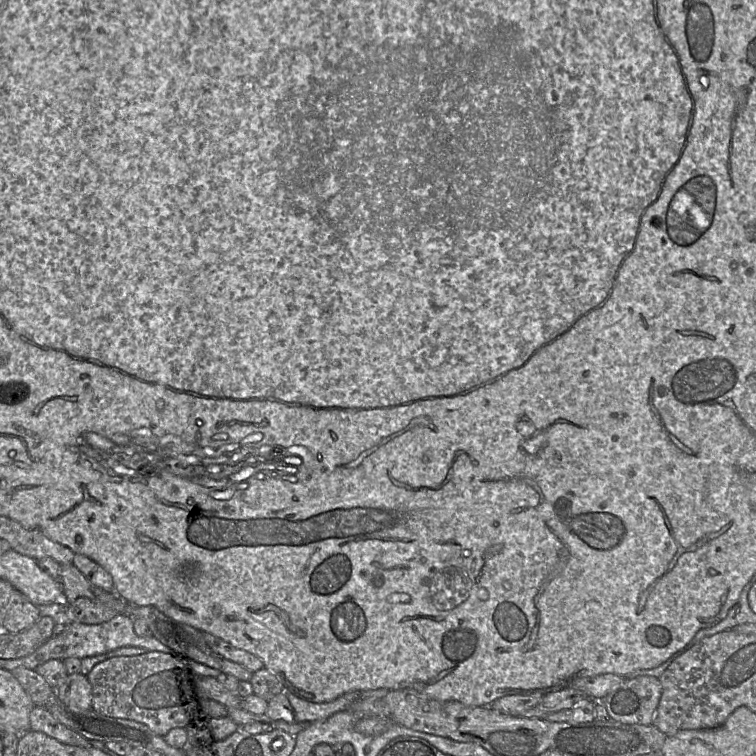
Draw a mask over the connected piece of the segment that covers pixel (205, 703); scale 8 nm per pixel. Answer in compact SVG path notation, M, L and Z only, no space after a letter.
M146 651L140 655L117 656L97 663L87 674L92 686L92 709L99 714L131 719L145 724L160 736L173 728L185 728L198 718L210 718L210 701L203 689L202 676L183 658L173 653Z

